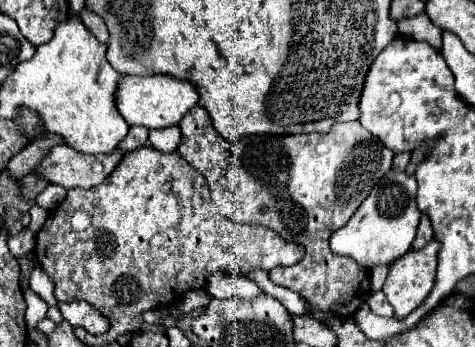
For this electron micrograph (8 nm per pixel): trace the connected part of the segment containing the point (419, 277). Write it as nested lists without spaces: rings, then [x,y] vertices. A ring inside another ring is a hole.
[[[433,237],[423,249],[409,249],[399,261],[391,263],[387,279],[385,279],[385,285],[383,285],[383,293],[387,295],[387,301],[391,303],[397,319],[407,317],[415,307],[419,307],[423,303],[423,299],[433,289],[437,261],[439,261],[439,249],[441,249],[441,245]]]

